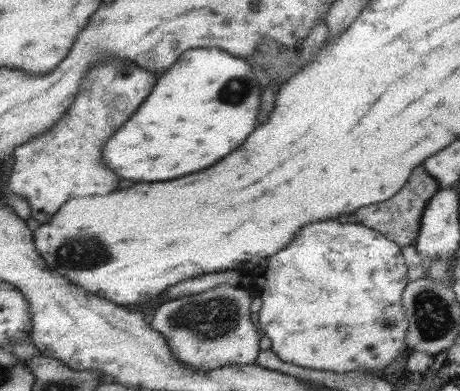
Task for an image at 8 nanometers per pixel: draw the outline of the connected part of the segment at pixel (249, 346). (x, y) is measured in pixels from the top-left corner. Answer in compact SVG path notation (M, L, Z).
M223 283L185 298L165 301L148 324L163 335L171 356L184 366L209 372L228 364L253 364L261 333L250 312L252 298L241 287Z

